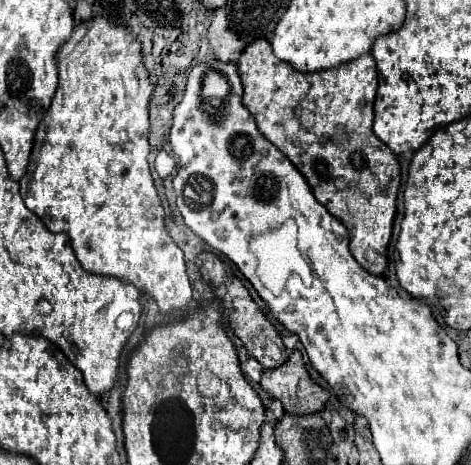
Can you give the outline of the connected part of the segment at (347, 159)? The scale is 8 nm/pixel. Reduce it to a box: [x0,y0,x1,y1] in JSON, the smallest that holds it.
[238,41,400,275]

